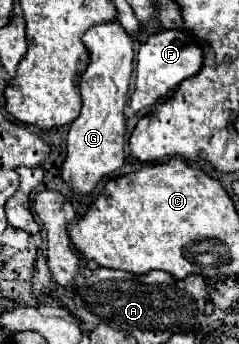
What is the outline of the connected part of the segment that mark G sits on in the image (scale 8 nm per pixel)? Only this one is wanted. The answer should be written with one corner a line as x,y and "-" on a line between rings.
119,21
91,27
83,35
83,43
91,53
91,61
85,73
79,77
83,109
67,135
67,159
61,169
61,179
75,195
91,193
101,177
117,171
125,163
125,103
135,57
133,43
121,29

